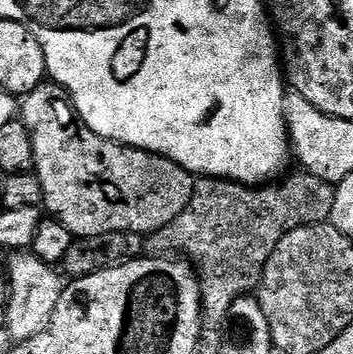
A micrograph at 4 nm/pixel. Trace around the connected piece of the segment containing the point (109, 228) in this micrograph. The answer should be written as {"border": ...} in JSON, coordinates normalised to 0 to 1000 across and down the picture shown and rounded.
{"border":[[[122,232],[99,254],[68,263],[54,294],[54,328],[88,376],[93,460],[99,494],[116,517],[125,596],[190,638],[210,672],[289,667],[317,655],[453,658],[547,568],[547,489],[510,475],[470,441],[442,441],[402,418],[374,418],[365,407],[269,379],[221,328],[218,308],[187,280],[176,251],[147,232]]]}

